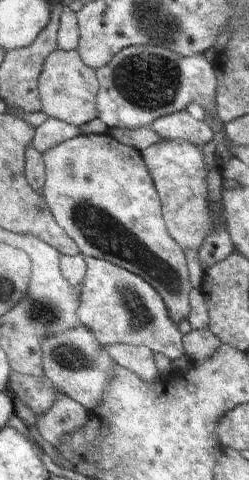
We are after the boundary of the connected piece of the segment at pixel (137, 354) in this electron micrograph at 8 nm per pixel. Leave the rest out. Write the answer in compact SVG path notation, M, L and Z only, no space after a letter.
M108 345L105 347L106 354L125 369L131 370L143 381L152 383L159 376L155 362L154 353L142 345Z

